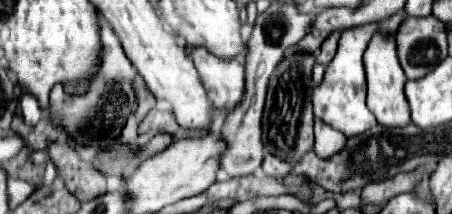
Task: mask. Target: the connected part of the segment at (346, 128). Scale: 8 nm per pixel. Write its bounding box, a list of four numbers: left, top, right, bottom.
[313,24,377,136]

